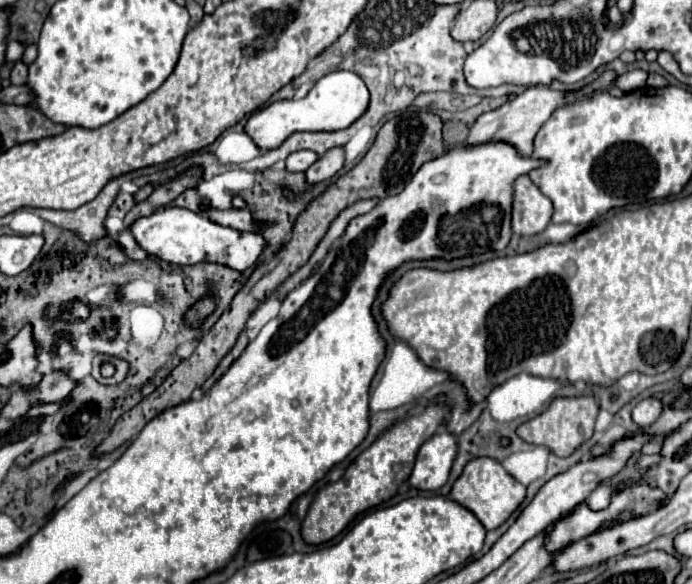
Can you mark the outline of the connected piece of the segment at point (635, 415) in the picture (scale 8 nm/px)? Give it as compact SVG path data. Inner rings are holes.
M646 398L642 402L638 402L632 410L632 420L638 424L638 426L650 426L662 412L662 406L660 406L660 400L658 398Z

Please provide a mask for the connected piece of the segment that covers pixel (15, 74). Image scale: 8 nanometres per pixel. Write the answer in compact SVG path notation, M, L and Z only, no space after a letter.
M18 60L18 62L14 64L14 68L12 68L10 82L12 82L14 86L22 86L22 84L28 82L28 68L26 68L26 64L22 64L20 60Z

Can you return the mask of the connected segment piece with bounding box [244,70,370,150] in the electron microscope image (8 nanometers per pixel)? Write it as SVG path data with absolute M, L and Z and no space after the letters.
M348 70L330 72L314 84L314 88L308 92L306 98L302 98L302 100L278 100L278 102L264 106L264 108L258 108L256 112L250 114L250 120L246 122L244 128L248 134L248 126L250 126L250 138L254 140L254 144L258 148L272 150L272 148L278 148L294 132L344 130L366 112L368 102L370 102L370 92L358 74L348 72Z

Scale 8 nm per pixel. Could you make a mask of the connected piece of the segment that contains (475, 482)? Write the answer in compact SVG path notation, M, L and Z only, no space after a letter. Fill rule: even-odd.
M474 458L474 460L470 460L464 466L464 472L460 474L460 478L454 482L454 486L450 490L450 500L458 502L466 510L470 510L482 522L482 526L486 530L494 530L502 522L506 522L506 518L518 508L518 504L524 500L524 496L526 496L526 486L516 482L502 468L502 464L492 460L492 458Z

